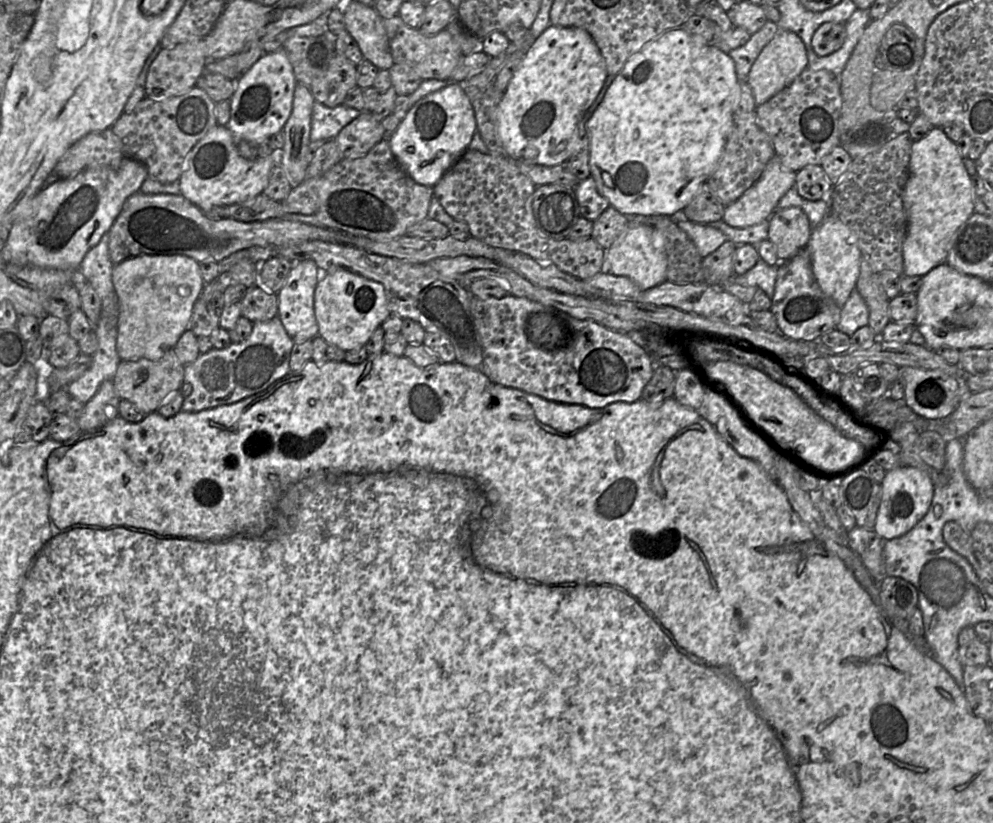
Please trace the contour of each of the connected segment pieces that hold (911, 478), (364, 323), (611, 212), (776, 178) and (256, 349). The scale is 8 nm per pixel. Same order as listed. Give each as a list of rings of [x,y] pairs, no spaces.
[[[901,465],[887,471],[881,484],[881,500],[873,530],[890,540],[909,532],[927,513],[931,505],[934,485],[929,475],[918,468]]]
[[[346,269],[319,276],[314,293],[314,313],[318,336],[344,351],[365,346],[375,329],[390,315],[383,285]]]
[[[609,206],[593,221],[591,237],[604,249],[608,249],[630,226],[629,217]]]
[[[774,155],[755,184],[725,207],[722,219],[737,228],[769,219],[781,197],[794,186],[795,179],[796,172],[784,168],[780,158]]]
[[[280,318],[253,322],[250,336],[242,342],[231,343],[225,349],[213,348],[188,365],[185,380],[192,384],[192,393],[182,404],[184,412],[200,412],[229,405],[255,395],[290,374],[289,360],[293,339],[283,327]]]

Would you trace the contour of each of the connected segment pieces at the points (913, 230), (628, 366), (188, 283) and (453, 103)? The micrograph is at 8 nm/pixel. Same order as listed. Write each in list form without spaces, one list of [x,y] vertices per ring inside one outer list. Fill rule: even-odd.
[[[934,127],[930,130],[923,138],[914,141],[911,149],[911,157],[909,164],[909,176],[908,180],[904,186],[903,193],[903,206],[906,212],[908,220],[908,230],[903,243],[903,275],[904,276],[920,276],[923,277],[934,267],[946,263],[949,244],[954,237],[957,230],[966,222],[966,220],[975,212],[974,210],[974,200],[973,200],[973,186],[971,178],[967,172],[964,165],[963,158],[960,155],[957,145],[955,142],[950,140],[941,127]]]
[[[506,294],[502,298],[490,297],[487,299],[471,295],[470,312],[482,347],[481,372],[497,385],[537,395],[552,402],[581,405],[588,408],[603,408],[613,403],[633,403],[638,401],[642,396],[644,387],[653,375],[654,363],[645,349],[635,343],[627,333],[609,329],[593,320],[579,320],[557,308],[545,306],[527,298],[516,297],[511,294]]]
[[[143,254],[114,266],[112,282],[118,301],[117,353],[121,360],[159,360],[188,329],[196,301],[205,285],[199,263],[184,255]]]
[[[449,82],[446,87],[416,102],[400,122],[396,131],[388,137],[388,142],[398,163],[415,182],[434,187],[468,149],[476,130],[477,122],[471,100],[460,83]]]

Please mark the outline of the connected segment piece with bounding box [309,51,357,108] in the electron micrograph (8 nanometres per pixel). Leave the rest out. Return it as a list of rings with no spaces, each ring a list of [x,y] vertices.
[[[335,51],[325,74],[316,78],[309,89],[316,102],[334,108],[343,104],[354,87],[357,87],[356,65]]]

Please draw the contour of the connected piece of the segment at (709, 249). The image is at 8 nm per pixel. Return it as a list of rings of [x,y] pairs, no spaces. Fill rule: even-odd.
[[[678,220],[677,225],[687,233],[702,258],[714,252],[728,239],[718,228],[708,223]]]

